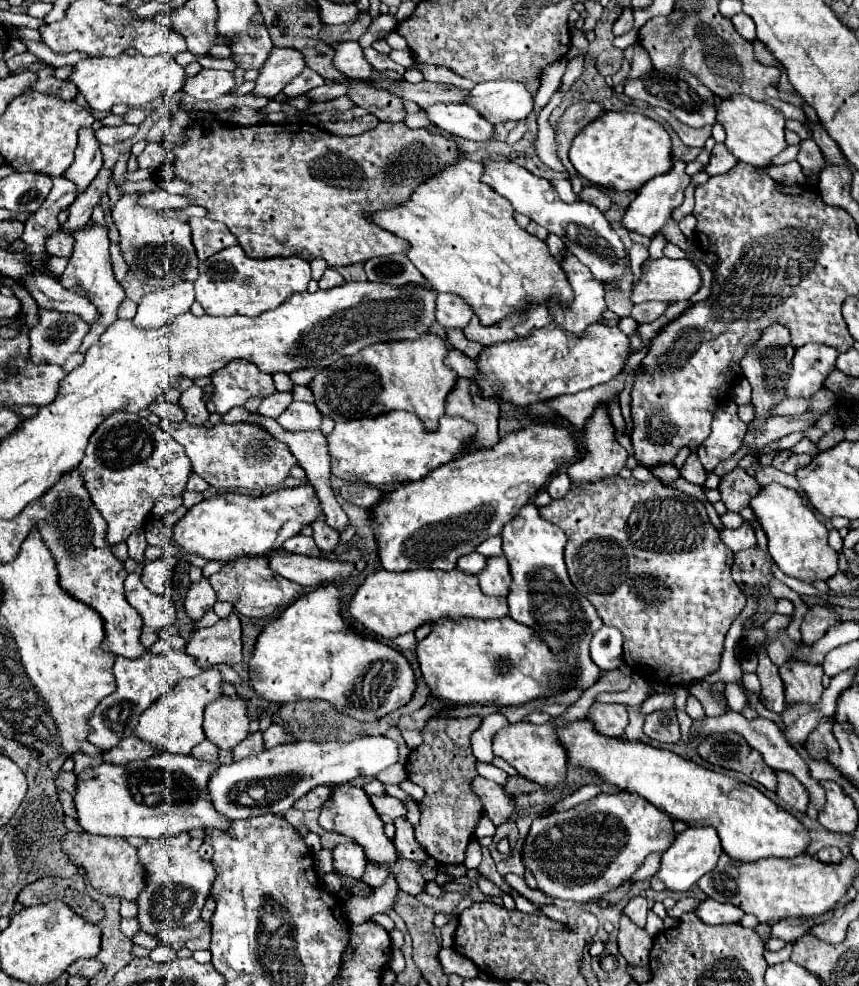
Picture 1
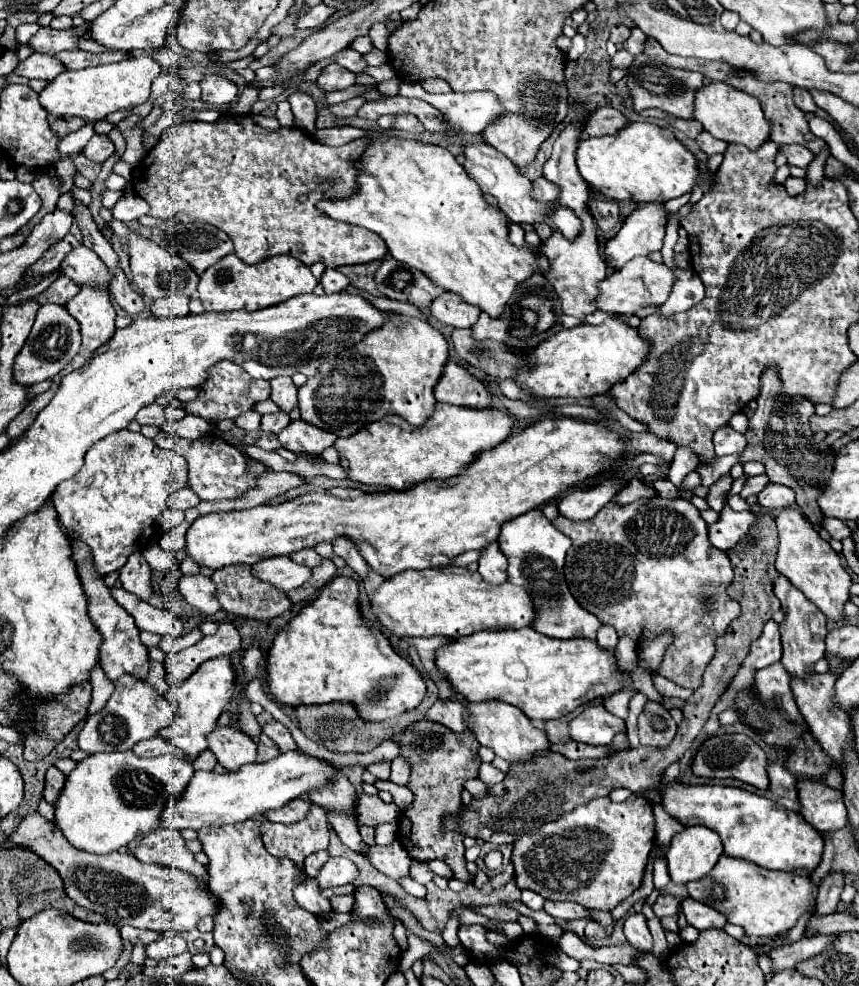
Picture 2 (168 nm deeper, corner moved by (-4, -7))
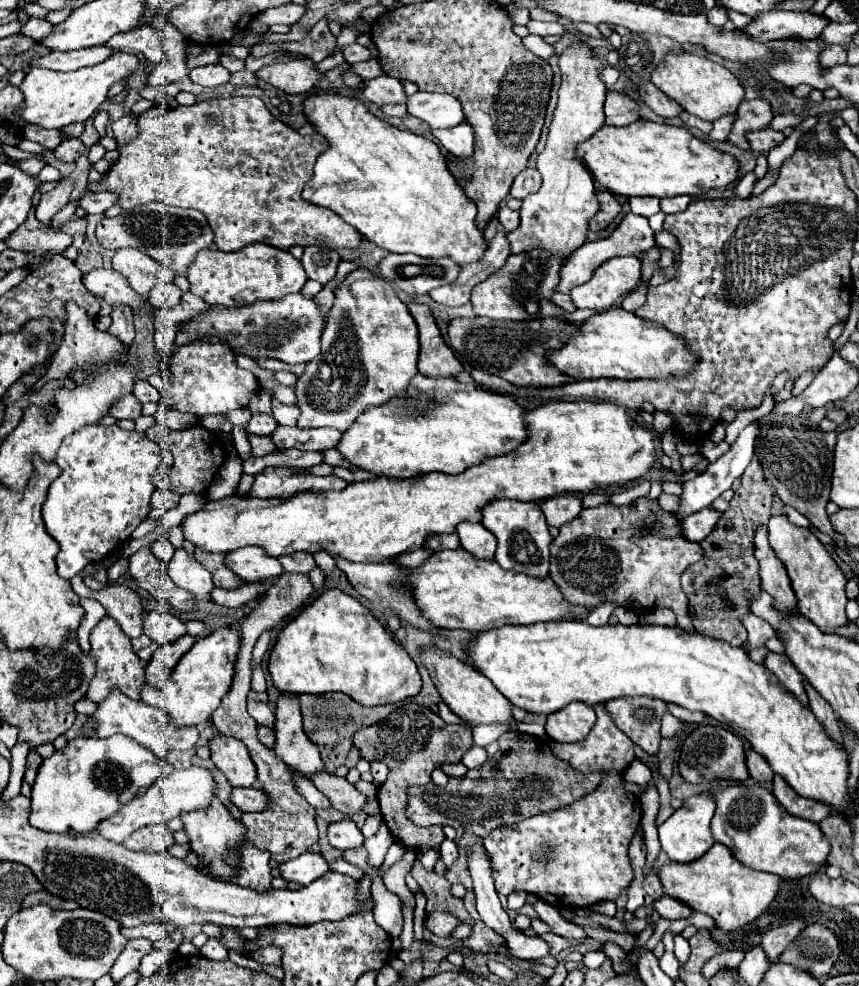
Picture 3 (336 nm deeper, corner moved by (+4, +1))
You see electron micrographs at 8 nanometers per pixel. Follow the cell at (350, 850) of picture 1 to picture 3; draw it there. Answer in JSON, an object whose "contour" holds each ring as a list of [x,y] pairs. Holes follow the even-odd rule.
{"contour":[[[306,851],[304,855],[282,863],[280,871],[286,881],[296,881],[302,885],[310,885],[312,881],[320,879],[324,873],[328,873],[328,861],[322,857],[322,853]]]}

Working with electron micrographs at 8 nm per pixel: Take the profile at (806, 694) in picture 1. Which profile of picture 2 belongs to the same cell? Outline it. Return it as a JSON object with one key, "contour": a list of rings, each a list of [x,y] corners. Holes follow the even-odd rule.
{"contour":[[[778,575],[774,579],[774,595],[780,599],[782,611],[784,611],[784,621],[780,623],[780,635],[782,635],[782,665],[786,667],[786,671],[794,677],[804,677],[810,671],[812,663],[816,663],[818,659],[824,657],[826,653],[826,619],[824,613],[810,601],[806,599],[806,595],[796,589],[784,575]]]}

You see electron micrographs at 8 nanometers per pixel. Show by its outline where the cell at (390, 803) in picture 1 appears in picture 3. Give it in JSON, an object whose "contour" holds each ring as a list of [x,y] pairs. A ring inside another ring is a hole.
{"contour":[[[322,771],[322,773],[312,775],[312,783],[330,799],[334,809],[338,809],[340,813],[344,813],[348,817],[364,811],[364,807],[368,803],[368,799],[344,777],[336,777],[336,775]]]}

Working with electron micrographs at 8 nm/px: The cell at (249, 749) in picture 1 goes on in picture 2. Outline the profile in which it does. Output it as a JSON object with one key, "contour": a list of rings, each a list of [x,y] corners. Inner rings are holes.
{"contour":[[[262,733],[258,737],[258,761],[270,761],[278,755],[280,755],[280,749],[276,747],[276,743],[272,743],[272,739]]]}

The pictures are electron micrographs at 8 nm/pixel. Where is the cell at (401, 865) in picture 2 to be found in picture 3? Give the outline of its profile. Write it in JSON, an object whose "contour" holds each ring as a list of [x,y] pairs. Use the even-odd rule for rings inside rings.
{"contour":[[[344,819],[344,821],[332,823],[328,827],[328,841],[330,841],[332,847],[336,847],[340,851],[346,851],[346,849],[362,847],[364,835],[350,819]]]}

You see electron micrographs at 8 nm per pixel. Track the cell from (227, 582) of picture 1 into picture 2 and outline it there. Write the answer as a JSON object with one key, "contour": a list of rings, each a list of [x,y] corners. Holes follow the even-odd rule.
{"contour":[[[230,565],[230,567],[216,569],[212,575],[212,581],[218,587],[218,599],[220,599],[222,609],[228,613],[240,615],[240,617],[272,619],[272,617],[278,617],[292,607],[286,593],[282,593],[276,587],[268,587],[268,583],[260,583],[260,579],[256,579],[250,573],[250,565]]]}

